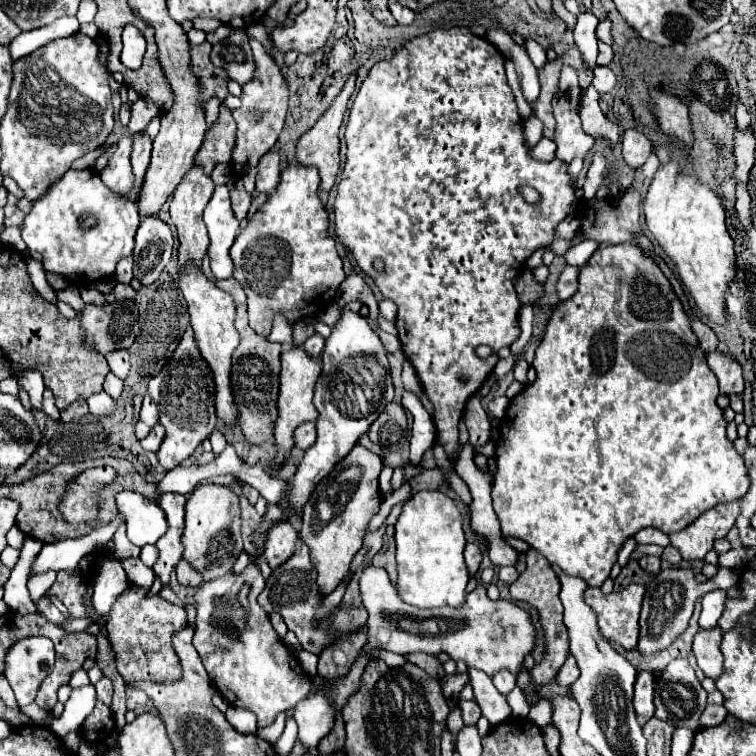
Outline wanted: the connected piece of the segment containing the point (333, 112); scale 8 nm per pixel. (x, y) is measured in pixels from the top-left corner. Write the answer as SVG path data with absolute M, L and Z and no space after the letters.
M351 75L347 85L343 87L341 95L335 99L335 103L331 103L331 107L325 111L325 115L319 119L319 123L315 123L315 127L311 127L311 131L301 135L299 143L297 143L295 157L297 157L299 165L303 165L303 167L317 167L317 171L321 175L321 189L327 191L327 193L333 187L337 171L339 171L339 163L341 163L341 155L339 155L339 127L343 123L347 101L349 101L353 89L355 89L355 75Z

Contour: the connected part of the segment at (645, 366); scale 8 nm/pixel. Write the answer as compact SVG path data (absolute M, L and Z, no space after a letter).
M635 243L621 245L601 245L591 259L579 267L579 289L577 293L561 301L545 329L545 335L535 349L533 367L537 371L537 379L527 385L517 397L511 399L501 425L499 425L499 441L495 449L497 471L493 477L493 509L501 521L501 531L509 537L517 537L527 541L533 549L541 551L541 555L557 565L561 571L581 577L589 587L601 587L601 583L609 577L611 567L617 563L617 553L627 539L631 539L643 527L655 527L663 533L677 533L691 525L701 513L713 509L721 503L739 501L749 489L749 475L743 463L743 457L735 451L733 443L725 435L727 421L723 419L723 411L715 403L719 397L717 379L707 367L705 355L699 349L697 337L691 329L691 321L675 295L669 279L659 269L659 265L647 257Z

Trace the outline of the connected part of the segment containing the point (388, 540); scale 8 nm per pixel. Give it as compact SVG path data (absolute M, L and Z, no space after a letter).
M387 527L385 537L383 537L383 547L381 551L373 557L375 567L383 567L391 581L397 583L397 561L395 561L395 539L393 539L393 527Z

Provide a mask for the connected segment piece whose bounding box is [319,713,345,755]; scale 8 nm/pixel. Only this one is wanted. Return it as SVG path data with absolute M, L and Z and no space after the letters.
M337 713L335 727L333 727L331 733L319 743L319 753L321 753L321 755L335 753L335 751L341 749L343 743L345 743L345 725L343 725L343 717L341 717L341 713Z

